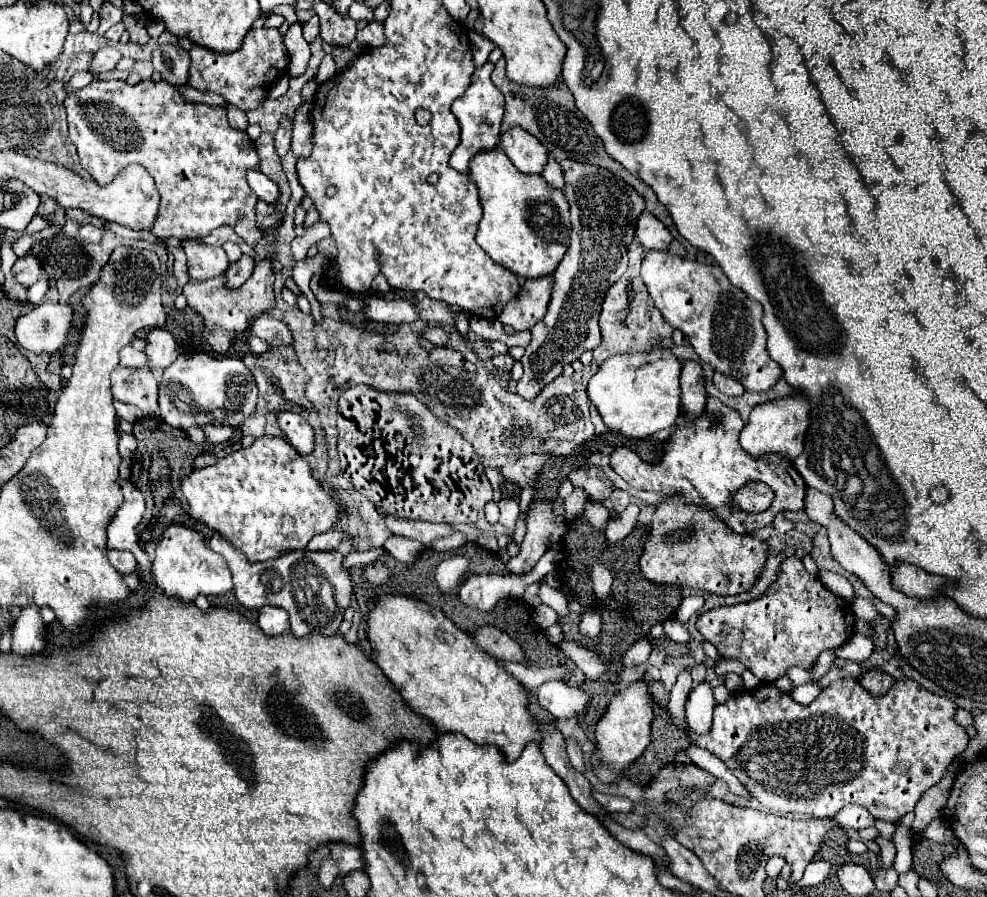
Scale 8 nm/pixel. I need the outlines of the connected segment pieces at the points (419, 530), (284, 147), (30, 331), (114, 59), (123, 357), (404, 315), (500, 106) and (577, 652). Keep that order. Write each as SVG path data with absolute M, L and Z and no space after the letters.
M386 515L386 527L394 535L402 535L408 539L416 539L422 545L430 545L436 537L446 537L452 533L450 525L440 525L440 523L424 523L424 521L406 521L406 519L396 519Z
M282 121L280 129L278 129L276 135L274 135L276 153L278 153L280 157L284 157L284 155L288 153L288 149L290 149L290 137L292 137L292 131L290 131L286 125L288 125L288 121Z
M42 303L16 321L16 339L26 351L52 355L64 347L70 329L72 307L68 303Z
M102 47L98 53L92 55L90 61L90 73L96 77L102 71L112 71L116 67L116 63L120 61L120 51L114 47Z
M124 347L120 351L120 365L128 369L150 369L148 357L142 351L136 351L134 347Z
M366 297L366 309L362 311L368 319L372 321L382 321L382 323L414 323L420 319L414 303L406 299L382 299L382 297Z
M490 61L484 63L478 69L474 69L470 87L452 105L452 113L454 113L454 117L460 125L460 143L454 149L454 153L450 155L450 165L460 173L468 173L470 159L474 155L478 155L480 151L494 149L500 141L500 123L502 123L502 115L504 115L504 97L502 97L500 89L496 89L490 81L492 69L494 69L494 65Z
M562 641L558 647L566 653L568 659L574 661L574 665L576 665L578 669L582 669L582 673L584 673L588 679L598 679L600 675L606 673L606 667L608 667L608 665L600 659L598 653L588 651L586 647L582 647L582 645L574 643L574 641Z

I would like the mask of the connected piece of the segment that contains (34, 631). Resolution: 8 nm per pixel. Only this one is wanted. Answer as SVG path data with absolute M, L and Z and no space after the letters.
M28 605L22 609L20 617L12 629L12 651L18 657L30 657L44 649L44 623L40 619L40 609Z

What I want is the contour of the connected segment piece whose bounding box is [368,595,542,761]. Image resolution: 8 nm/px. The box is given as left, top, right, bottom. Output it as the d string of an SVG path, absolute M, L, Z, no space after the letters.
M382 595L368 615L368 639L374 649L374 661L378 661L378 667L394 683L408 707L428 717L438 731L454 731L474 743L496 745L506 761L516 761L524 745L532 741L542 743L540 723L528 711L530 699L526 687L506 673L492 655L482 651L474 639L460 631L440 609L404 595Z

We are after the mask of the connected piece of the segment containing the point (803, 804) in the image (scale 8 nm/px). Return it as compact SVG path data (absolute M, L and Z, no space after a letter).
M840 679L840 681L834 681L832 687L826 687L822 689L822 693L818 695L818 699L814 699L808 707L796 703L788 693L780 691L778 687L774 687L772 683L762 683L758 689L754 689L752 693L744 691L744 693L734 693L730 697L728 703L724 705L716 705L716 721L712 725L712 731L708 735L688 735L690 741L698 747L704 747L708 749L712 755L720 757L728 769L740 779L740 783L752 793L754 799L758 799L764 807L768 807L770 811L774 813L808 813L808 815L814 815L814 817L832 817L838 809L842 809L844 805L862 805L864 809L868 809L868 813L874 817L874 819L882 819L882 821L890 821L890 823L896 823L900 821L906 813L910 813L914 809L914 805L918 803L918 799L922 797L922 793L926 789L930 789L932 785L936 785L942 775L946 773L946 767L966 749L970 737L966 733L964 727L960 727L956 721L954 721L954 713L956 713L958 705L946 697L940 697L936 693L930 693L926 689L922 689L916 681L910 681L910 679L904 679L904 681L896 681L890 691L882 697L872 697L866 689L862 689L862 685L854 679Z

